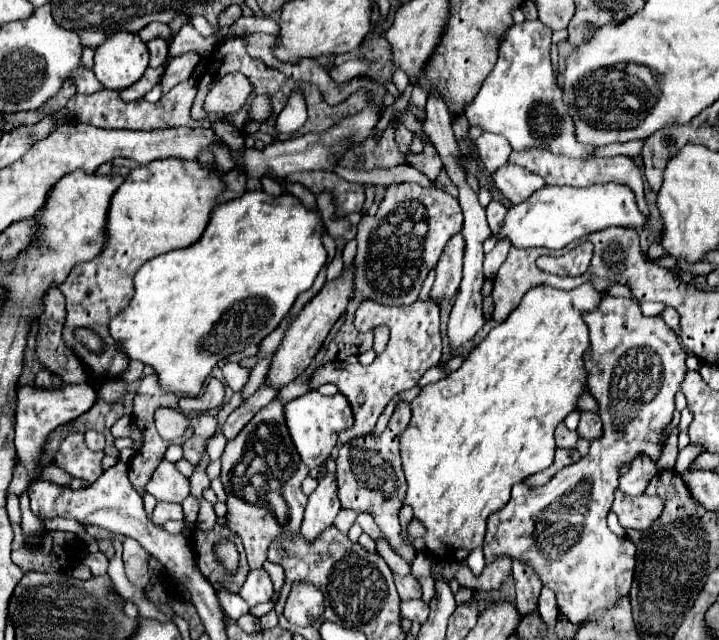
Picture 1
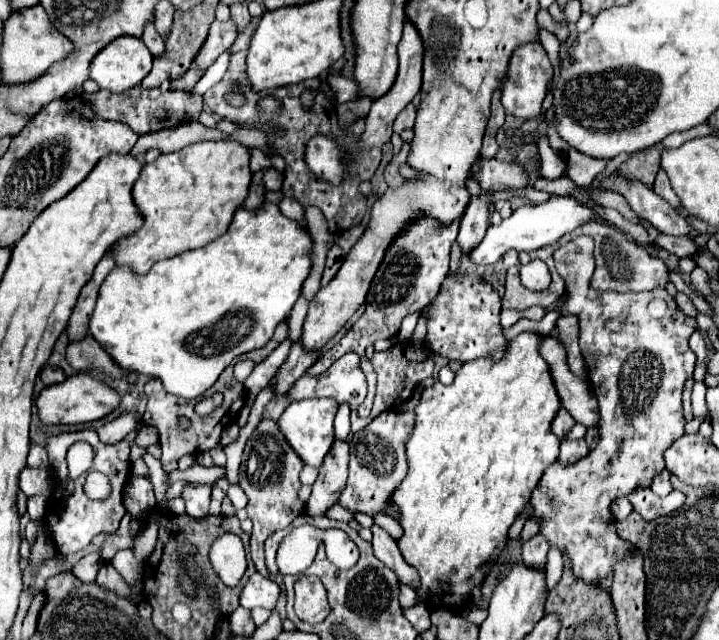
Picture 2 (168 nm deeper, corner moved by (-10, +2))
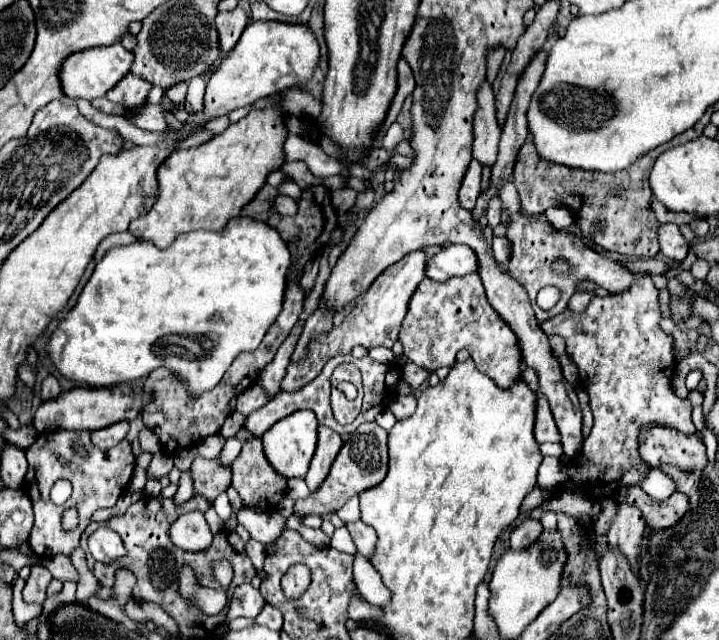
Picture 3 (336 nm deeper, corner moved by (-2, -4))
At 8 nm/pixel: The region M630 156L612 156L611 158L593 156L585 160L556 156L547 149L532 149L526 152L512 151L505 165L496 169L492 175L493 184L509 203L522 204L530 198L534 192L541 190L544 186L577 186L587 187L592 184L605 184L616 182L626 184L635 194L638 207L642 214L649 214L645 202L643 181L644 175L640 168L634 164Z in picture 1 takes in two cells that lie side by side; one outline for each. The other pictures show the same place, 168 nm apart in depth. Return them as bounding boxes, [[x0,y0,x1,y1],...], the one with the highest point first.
[[507,149,649,214],[491,163,547,205]]

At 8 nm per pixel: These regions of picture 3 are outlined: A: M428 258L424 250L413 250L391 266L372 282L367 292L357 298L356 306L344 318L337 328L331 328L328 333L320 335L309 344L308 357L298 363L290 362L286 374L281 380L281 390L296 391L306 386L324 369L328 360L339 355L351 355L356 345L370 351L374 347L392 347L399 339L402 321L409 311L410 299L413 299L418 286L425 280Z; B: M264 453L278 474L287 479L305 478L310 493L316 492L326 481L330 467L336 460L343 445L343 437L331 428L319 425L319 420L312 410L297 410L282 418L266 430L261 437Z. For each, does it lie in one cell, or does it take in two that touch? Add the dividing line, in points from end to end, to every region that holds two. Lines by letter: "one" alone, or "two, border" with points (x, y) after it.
A: one
B: two, border (319, 425), (317, 427), (316, 446), (305, 477)

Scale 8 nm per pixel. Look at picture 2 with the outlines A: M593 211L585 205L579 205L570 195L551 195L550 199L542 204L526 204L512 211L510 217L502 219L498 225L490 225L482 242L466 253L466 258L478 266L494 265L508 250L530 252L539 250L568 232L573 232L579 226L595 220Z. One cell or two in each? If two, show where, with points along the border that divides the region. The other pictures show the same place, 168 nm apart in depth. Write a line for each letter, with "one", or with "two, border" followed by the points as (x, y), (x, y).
A: one

